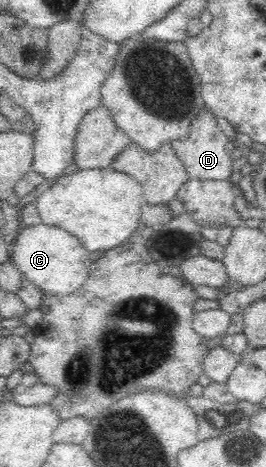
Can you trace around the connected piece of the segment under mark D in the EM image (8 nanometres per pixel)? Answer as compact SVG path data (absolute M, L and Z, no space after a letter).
M207 108L201 111L201 115L191 123L191 131L184 140L173 140L170 143L175 150L179 160L183 164L189 179L198 181L227 181L230 183L233 171L229 139L219 128L217 118Z

